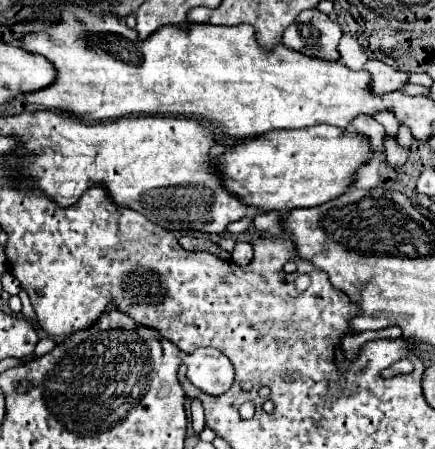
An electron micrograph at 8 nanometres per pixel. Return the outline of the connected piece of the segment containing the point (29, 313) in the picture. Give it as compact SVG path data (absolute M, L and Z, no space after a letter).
M21 289L18 296L22 301L22 313L24 314L24 317L32 322L37 322L36 314L33 310L27 293L23 289Z

